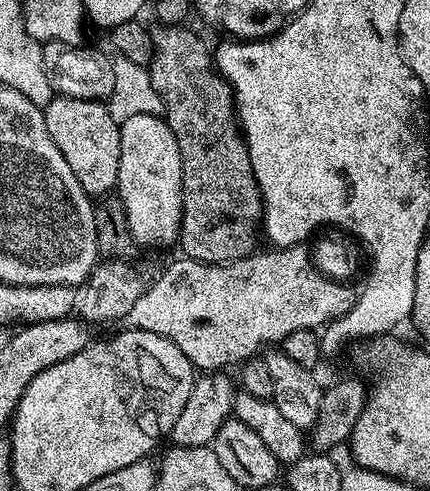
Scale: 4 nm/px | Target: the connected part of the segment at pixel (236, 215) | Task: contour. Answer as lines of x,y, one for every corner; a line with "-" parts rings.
158,24
152,30
153,58
147,66
162,100
165,122
179,143
181,156
181,236
179,246
190,261
228,265
258,252
265,205
245,146
233,88
215,68
215,57
185,25

